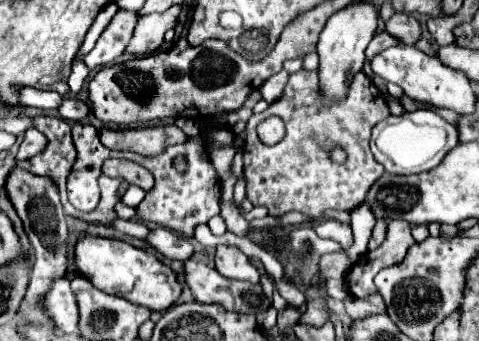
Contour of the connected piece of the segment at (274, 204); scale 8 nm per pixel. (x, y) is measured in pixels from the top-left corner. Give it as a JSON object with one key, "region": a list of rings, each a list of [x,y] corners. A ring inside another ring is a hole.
{"region":[[[300,70],[290,76],[282,96],[270,104],[270,108],[262,114],[254,114],[246,126],[246,144],[244,144],[244,178],[246,178],[246,194],[254,206],[268,208],[268,216],[280,218],[288,212],[302,212],[310,220],[324,218],[326,210],[354,210],[364,202],[364,194],[368,194],[368,186],[376,182],[384,174],[384,166],[380,166],[370,152],[370,130],[380,120],[388,118],[390,110],[384,100],[384,94],[372,84],[372,80],[364,72],[356,72],[350,84],[348,94],[340,102],[328,102],[320,98],[318,86],[318,70]],[[268,116],[280,116],[286,126],[286,136],[282,142],[274,146],[264,146],[256,134],[256,126]],[[326,144],[338,144],[346,150],[348,160],[344,164],[334,164],[328,158]]]}

